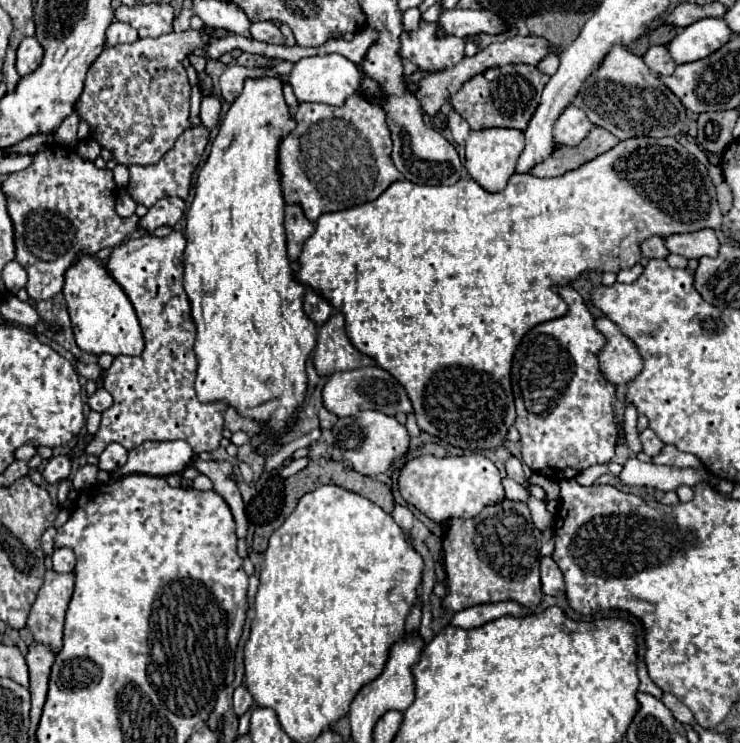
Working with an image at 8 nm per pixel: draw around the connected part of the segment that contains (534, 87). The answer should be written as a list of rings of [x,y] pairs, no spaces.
[[[502,65],[502,67],[490,67],[484,73],[474,75],[468,79],[458,93],[454,93],[448,99],[448,105],[462,115],[462,119],[474,129],[490,129],[490,127],[508,127],[524,131],[530,123],[530,117],[534,115],[534,109],[538,107],[538,101],[542,97],[542,89],[546,87],[546,81],[550,77],[544,75],[538,67],[532,65]]]

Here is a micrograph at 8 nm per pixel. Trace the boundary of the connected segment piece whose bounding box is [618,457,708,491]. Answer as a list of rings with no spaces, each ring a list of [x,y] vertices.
[[[636,457],[628,459],[618,475],[624,485],[646,485],[660,491],[676,491],[680,485],[696,485],[708,475],[706,469],[674,469],[656,463],[642,463]]]

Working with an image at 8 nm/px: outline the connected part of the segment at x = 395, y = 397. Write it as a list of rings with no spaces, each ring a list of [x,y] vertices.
[[[362,367],[362,369],[340,371],[330,375],[322,389],[322,397],[324,397],[326,409],[336,413],[338,417],[354,415],[362,409],[378,409],[380,413],[386,413],[390,417],[396,413],[412,413],[412,403],[404,387],[388,371],[380,367]]]

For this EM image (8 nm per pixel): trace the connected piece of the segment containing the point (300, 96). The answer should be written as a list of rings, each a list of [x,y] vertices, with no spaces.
[[[316,55],[316,57],[304,57],[298,63],[294,63],[288,83],[292,85],[296,99],[300,103],[328,103],[328,105],[342,105],[348,95],[356,93],[360,87],[360,73],[352,61],[348,61],[342,55]]]

